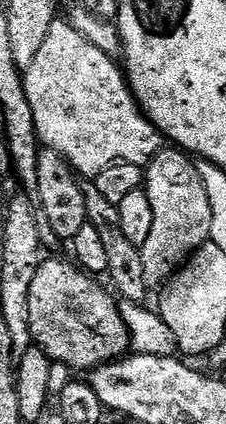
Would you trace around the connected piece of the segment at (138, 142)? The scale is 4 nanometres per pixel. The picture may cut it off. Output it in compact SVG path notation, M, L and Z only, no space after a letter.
M56 19L48 27L48 39L40 46L36 59L24 70L28 103L32 103L32 119L36 119L38 140L43 146L70 162L74 172L82 179L93 179L104 167L118 161L136 163L143 167L164 147L164 138L158 129L142 114L142 109L131 93L129 84L113 57L104 55L100 47L88 43L80 31L70 26L69 20Z

